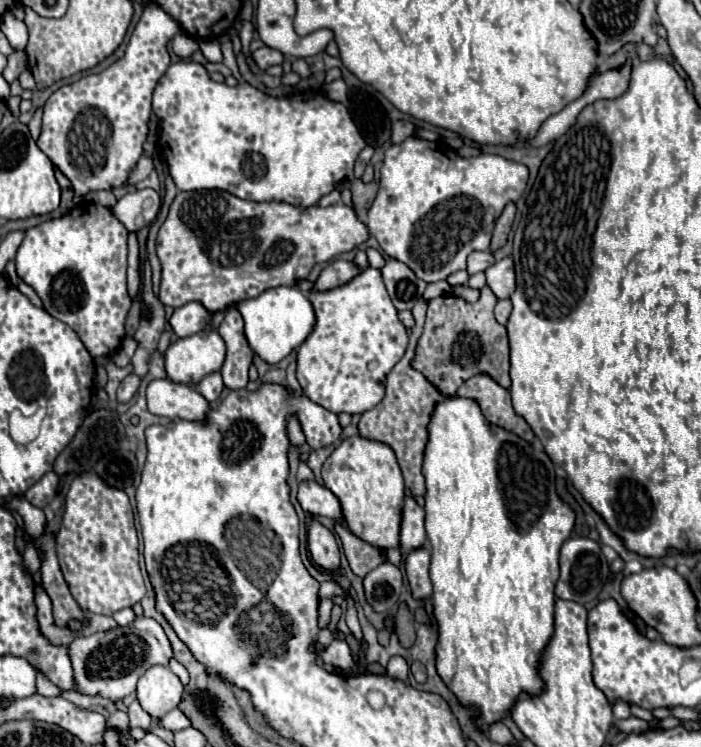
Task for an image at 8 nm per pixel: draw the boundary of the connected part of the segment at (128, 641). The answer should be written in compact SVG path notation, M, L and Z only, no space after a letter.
M137 618L129 626L119 626L107 632L97 632L91 636L81 636L81 654L87 654L87 662L81 660L81 674L75 674L77 690L85 694L101 694L109 700L121 700L135 692L139 676L143 676L151 666L169 666L173 658L173 648L153 618Z

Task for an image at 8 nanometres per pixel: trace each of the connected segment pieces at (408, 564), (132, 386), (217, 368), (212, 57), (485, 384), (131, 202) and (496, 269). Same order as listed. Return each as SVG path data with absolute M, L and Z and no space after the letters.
M425 546L415 548L405 558L405 574L415 598L427 598L433 592L429 578L429 550Z
M129 374L129 376L121 382L121 386L119 386L119 390L117 390L117 398L119 398L121 402L131 400L131 396L139 390L139 384L141 384L141 378L139 378L137 374Z
M203 330L179 338L165 352L167 376L177 384L195 386L205 376L221 372L225 360L225 342L215 330Z
M199 40L199 48L209 62L221 62L221 48L217 40Z
M483 374L473 376L471 380L461 384L461 388L457 390L455 396L477 402L483 416L491 424L517 434L519 438L523 438L529 444L533 442L533 432L531 432L529 424L521 416L515 414L509 392L505 388L501 388L499 384L495 384L495 380L491 380L489 376L483 376Z
M153 188L131 190L111 208L115 218L125 224L127 230L141 230L149 226L161 208L161 196Z
M511 258L495 262L491 268L485 270L485 276L487 276L487 286L493 290L497 298L509 298L511 292L515 290L515 270Z

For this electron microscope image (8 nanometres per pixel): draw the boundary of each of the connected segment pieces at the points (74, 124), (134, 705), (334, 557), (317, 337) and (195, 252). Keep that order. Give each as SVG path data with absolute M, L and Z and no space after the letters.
M149 4L131 34L123 58L113 62L101 74L89 74L73 84L61 86L45 102L43 128L37 146L49 156L53 166L71 180L75 186L75 200L93 190L123 188L131 172L135 172L149 132L151 94L169 68L167 42L177 32L181 32L179 22L175 22L161 6Z
M135 698L131 704L129 704L129 726L131 728L137 728L137 726L141 726L141 728L149 728L151 726L151 716L141 708L141 704L139 704L139 700Z
M313 522L309 526L307 542L309 542L309 552L311 552L315 566L323 568L325 572L339 570L339 546L331 530Z
M365 268L351 282L333 288L329 292L311 292L309 300L315 308L317 324L309 338L297 350L297 380L313 402L321 404L331 412L349 412L363 414L381 402L385 394L385 376L403 356L407 348L405 326L397 318L397 310L385 290L381 272L375 268Z
M199 190L199 192L183 192L183 196L179 194L177 200L173 202L171 210L169 210L169 216L167 220L163 222L163 226L159 228L159 236L157 236L157 256L161 260L161 292L159 292L159 300L165 304L165 306L171 306L171 308L179 308L187 302L199 302L205 306L207 312L215 314L215 312L221 312L225 310L227 306L231 304L239 304L247 298L255 298L259 296L263 290L267 288L275 288L275 286L297 286L299 280L305 280L311 272L311 268L315 264L321 264L321 262L329 262L333 260L335 256L343 254L343 252L351 252L353 248L357 248L359 244L367 242L369 240L369 228L367 224L363 224L357 214L355 214L355 208L353 206L345 206L345 204L333 204L333 206L327 206L327 208L321 208L321 206L311 206L311 208L305 208L305 210L299 210L291 204L285 204L285 202L249 202L249 200L241 200L229 192L223 192L223 190Z

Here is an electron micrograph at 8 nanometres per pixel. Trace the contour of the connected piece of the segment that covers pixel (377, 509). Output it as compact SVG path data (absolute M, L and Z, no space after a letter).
M361 436L343 440L323 464L323 482L337 496L343 520L357 538L383 552L399 546L405 486L395 454L387 444L371 442Z

